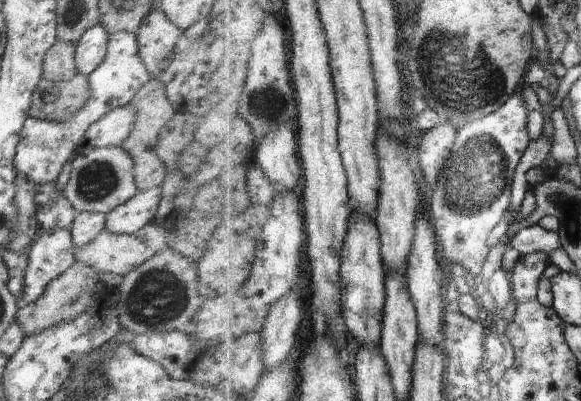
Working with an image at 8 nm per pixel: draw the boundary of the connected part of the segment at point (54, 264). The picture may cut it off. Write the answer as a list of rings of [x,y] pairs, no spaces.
[[[58,226],[35,239],[28,253],[20,303],[36,302],[46,286],[76,262],[74,248],[70,232]]]

